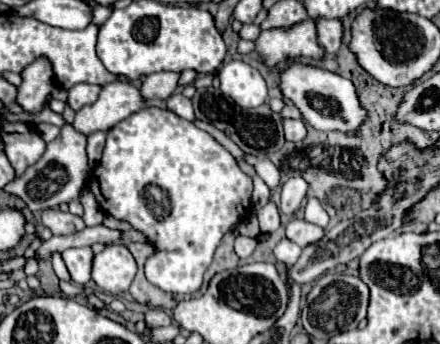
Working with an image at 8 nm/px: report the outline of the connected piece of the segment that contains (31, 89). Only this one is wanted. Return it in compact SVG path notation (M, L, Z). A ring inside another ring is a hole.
M45 58L35 60L23 70L23 84L17 92L17 104L27 114L39 114L47 106L47 94L55 88L51 64Z

